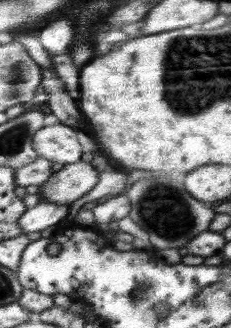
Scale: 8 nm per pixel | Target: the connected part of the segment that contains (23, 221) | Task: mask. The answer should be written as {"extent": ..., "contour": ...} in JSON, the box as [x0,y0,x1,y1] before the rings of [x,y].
{"extent":[19,201,72,237],"contour":[[[40,201],[37,205],[25,210],[23,217],[19,219],[19,224],[23,233],[35,237],[43,229],[47,229],[51,225],[57,226],[72,213],[72,208],[67,205]]]}

